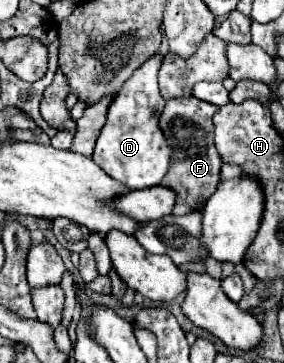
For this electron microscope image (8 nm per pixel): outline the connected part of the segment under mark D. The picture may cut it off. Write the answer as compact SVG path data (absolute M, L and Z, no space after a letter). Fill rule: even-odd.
M154 55L150 61L140 65L130 81L120 89L116 99L108 109L108 121L100 131L92 159L116 181L124 183L130 189L146 189L160 185L168 173L170 159L174 155L166 137L158 127L160 113L164 109L164 99L158 91L158 69L160 57Z

